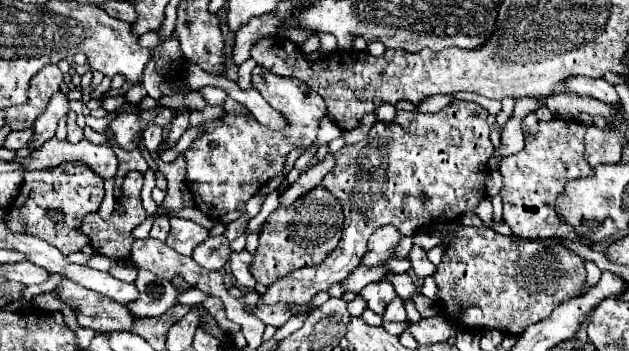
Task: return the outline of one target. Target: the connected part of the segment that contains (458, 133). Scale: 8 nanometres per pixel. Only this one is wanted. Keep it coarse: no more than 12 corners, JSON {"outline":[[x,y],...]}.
{"outline":[[399,111],[335,153],[345,215],[323,263],[257,305],[309,303],[367,239],[455,221],[485,197],[487,111]]}

